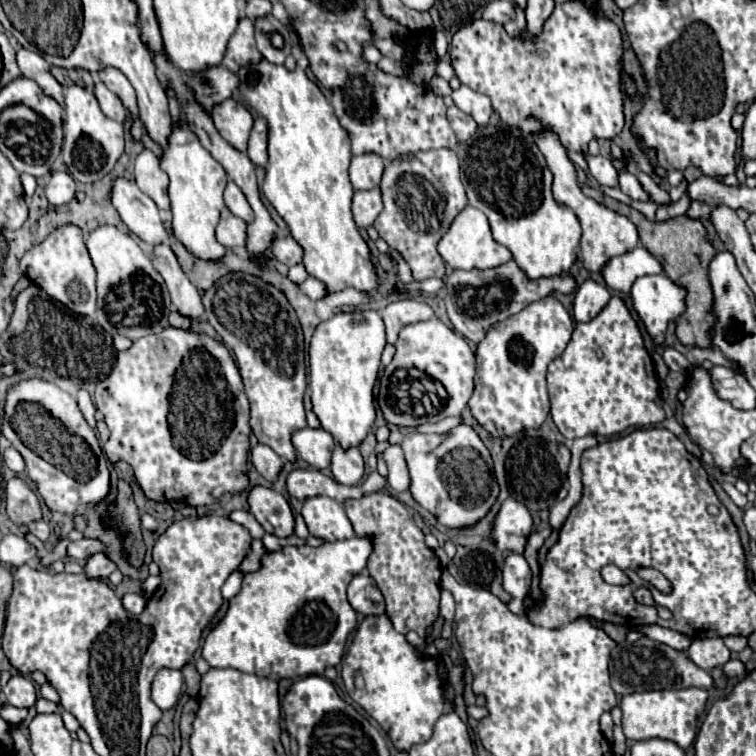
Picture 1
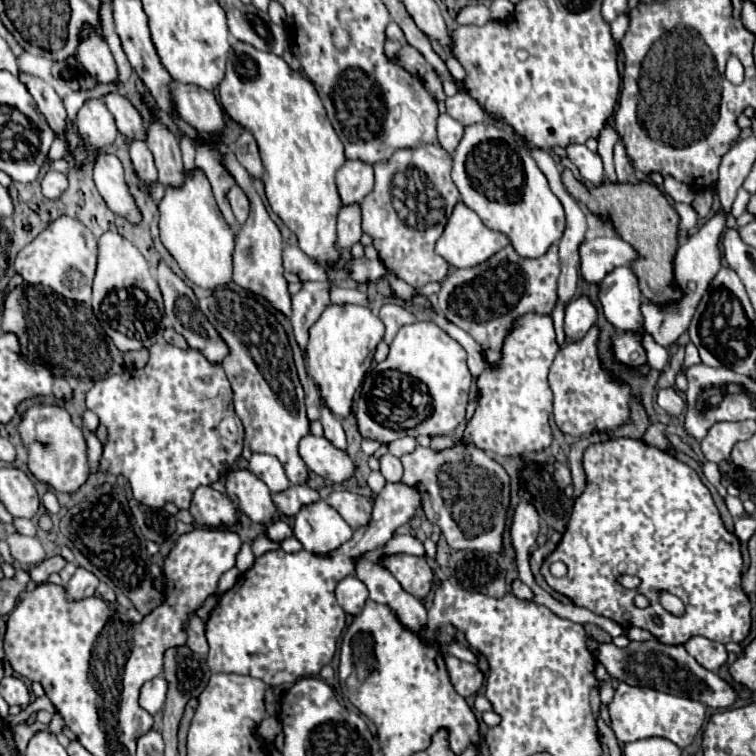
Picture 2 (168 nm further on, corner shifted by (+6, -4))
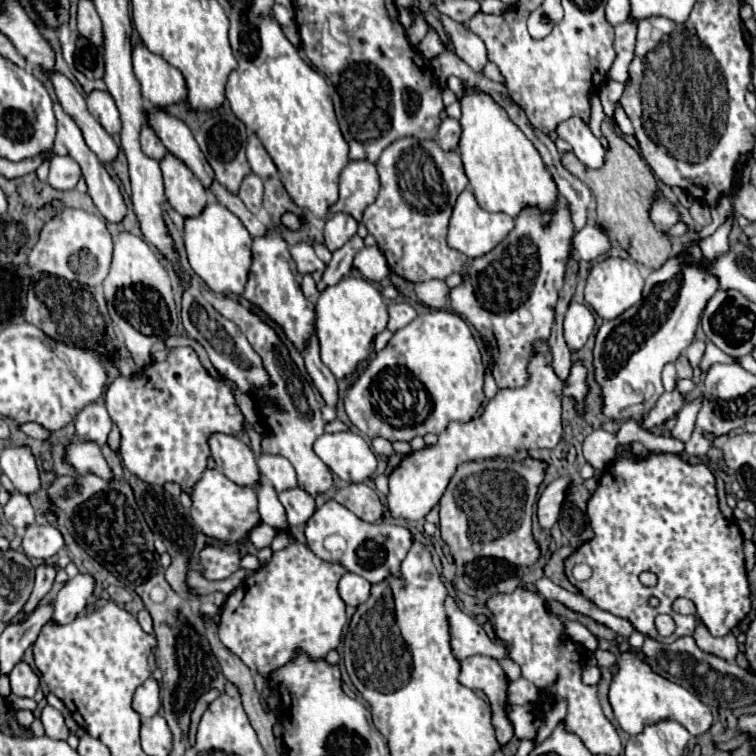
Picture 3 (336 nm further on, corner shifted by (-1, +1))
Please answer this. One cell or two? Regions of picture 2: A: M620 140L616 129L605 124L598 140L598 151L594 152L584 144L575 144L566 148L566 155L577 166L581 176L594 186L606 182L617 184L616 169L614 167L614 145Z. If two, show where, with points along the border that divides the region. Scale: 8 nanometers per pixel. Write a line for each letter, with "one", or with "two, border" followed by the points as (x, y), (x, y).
A: two, border (597, 152), (603, 166), (604, 177), (607, 181)

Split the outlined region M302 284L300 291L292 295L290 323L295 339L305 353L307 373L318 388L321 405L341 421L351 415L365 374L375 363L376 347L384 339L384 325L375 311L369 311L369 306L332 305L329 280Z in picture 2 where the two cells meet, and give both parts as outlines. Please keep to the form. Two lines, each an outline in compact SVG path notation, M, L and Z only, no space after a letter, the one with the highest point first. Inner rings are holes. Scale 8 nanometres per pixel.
M330 281L325 282L303 282L303 287L296 295L292 295L292 310L290 323L298 345L306 352L306 344L309 340L309 329L323 311L331 305L329 298Z
M331 304L309 329L305 352L308 376L318 388L321 405L340 421L351 415L365 374L375 363L376 347L384 339L383 322L370 309L369 306L357 304Z

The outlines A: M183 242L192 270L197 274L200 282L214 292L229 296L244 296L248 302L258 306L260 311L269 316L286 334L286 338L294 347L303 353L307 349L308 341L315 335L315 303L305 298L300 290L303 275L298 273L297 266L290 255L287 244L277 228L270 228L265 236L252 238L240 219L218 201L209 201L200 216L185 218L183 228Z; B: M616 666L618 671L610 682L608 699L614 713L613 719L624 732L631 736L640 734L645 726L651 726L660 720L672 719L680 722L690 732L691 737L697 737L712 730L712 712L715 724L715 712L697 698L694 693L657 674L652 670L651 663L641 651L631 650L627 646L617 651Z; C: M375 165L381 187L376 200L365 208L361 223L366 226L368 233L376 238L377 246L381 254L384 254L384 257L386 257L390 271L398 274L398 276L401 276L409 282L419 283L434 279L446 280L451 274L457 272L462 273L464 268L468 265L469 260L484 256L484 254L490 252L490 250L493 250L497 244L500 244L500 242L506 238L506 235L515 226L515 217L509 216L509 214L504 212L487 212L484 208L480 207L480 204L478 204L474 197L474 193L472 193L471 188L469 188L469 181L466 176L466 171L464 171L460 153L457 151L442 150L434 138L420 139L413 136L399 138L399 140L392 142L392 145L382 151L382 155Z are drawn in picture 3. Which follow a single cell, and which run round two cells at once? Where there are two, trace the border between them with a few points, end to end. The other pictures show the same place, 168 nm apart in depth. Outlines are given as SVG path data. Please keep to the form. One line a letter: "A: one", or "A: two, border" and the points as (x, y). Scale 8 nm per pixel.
A: two, border (253, 238), (250, 249), (251, 263), (243, 294)
B: one
C: two, border (468, 187), (453, 203), (446, 229), (446, 242), (469, 259)

